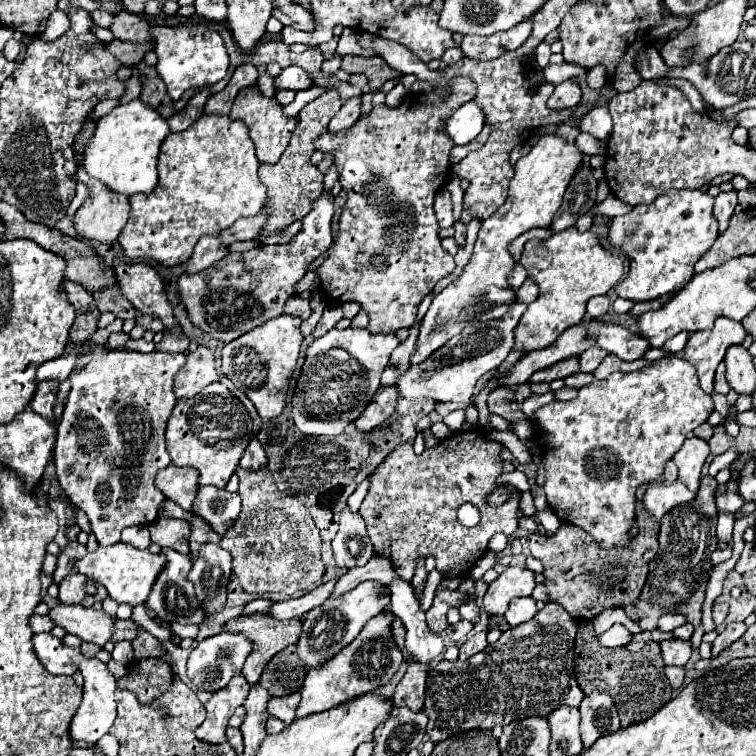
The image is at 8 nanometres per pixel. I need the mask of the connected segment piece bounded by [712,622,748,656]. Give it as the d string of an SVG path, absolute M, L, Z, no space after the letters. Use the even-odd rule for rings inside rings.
M734 622L734 624L728 624L718 636L716 640L712 642L712 656L718 656L724 648L728 648L732 642L736 642L740 636L744 636L746 632L746 624L744 622Z

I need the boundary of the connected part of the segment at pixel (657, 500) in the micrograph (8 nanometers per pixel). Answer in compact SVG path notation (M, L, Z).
M680 480L672 484L650 484L644 492L644 506L650 510L650 514L660 522L666 512L670 512L674 506L690 502L696 494L688 490L688 486Z

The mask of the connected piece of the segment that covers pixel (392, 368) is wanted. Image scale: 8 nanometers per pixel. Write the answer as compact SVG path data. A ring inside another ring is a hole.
M416 320L416 324L410 328L410 336L406 338L406 342L402 342L392 353L389 365L382 373L382 385L394 385L400 375L405 373L411 366L410 358L412 350L414 350L414 344L416 344L418 338L420 322L422 320Z

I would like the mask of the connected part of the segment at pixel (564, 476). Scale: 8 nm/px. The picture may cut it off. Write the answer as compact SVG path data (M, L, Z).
M666 358L666 364L654 364L640 372L616 372L604 380L594 378L580 388L574 400L552 400L540 406L532 418L532 432L540 432L536 440L544 440L546 444L546 448L542 446L542 464L548 506L560 522L580 526L598 540L602 548L630 548L638 486L656 482L662 476L668 458L672 458L696 426L708 420L712 410L712 398L700 388L696 368L682 358Z

